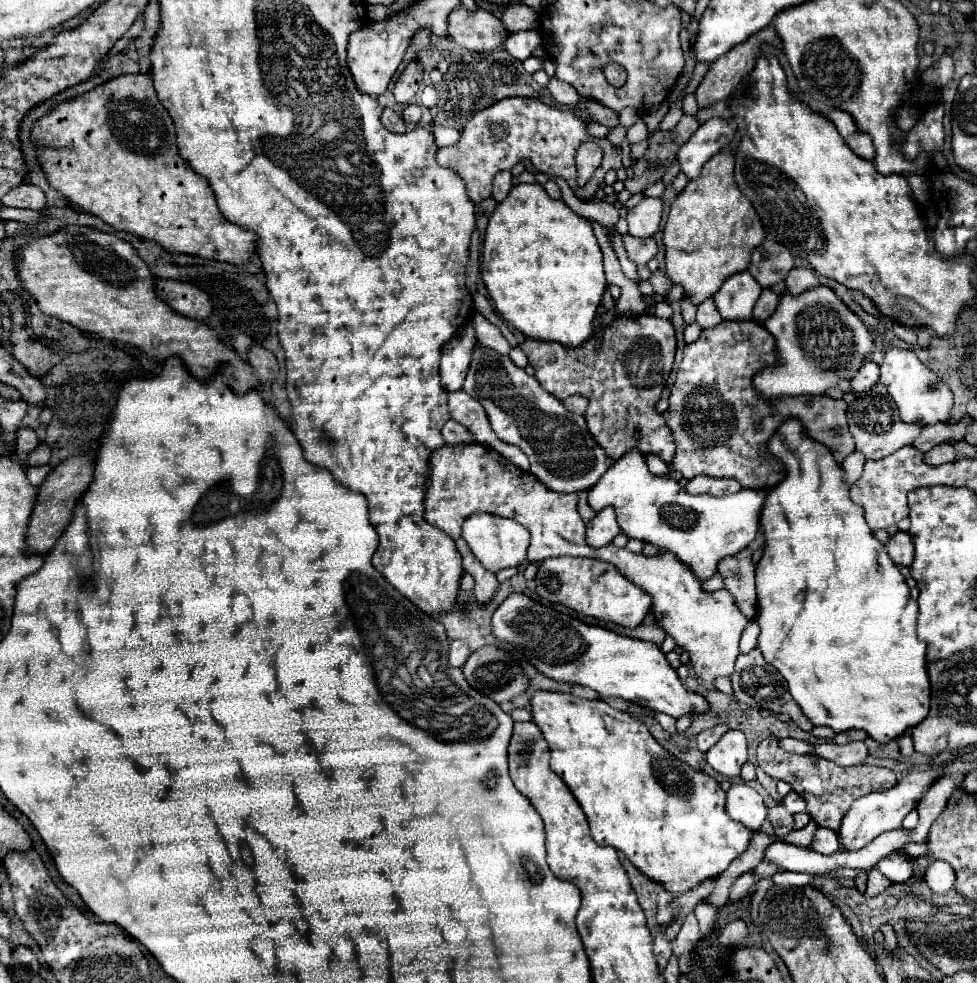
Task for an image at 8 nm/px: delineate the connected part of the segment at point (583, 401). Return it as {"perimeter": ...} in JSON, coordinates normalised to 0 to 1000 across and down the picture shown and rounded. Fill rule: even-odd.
{"perimeter":[[[588,402],[588,404],[581,404],[581,406],[577,406],[575,408],[577,410],[577,414],[581,416],[581,418],[585,418],[585,420],[598,420],[600,418],[600,414],[602,414],[602,406],[600,404],[594,404],[594,402]]]}

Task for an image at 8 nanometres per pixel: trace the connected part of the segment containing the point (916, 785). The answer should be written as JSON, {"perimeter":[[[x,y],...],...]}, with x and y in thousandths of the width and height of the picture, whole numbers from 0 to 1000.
{"perimeter":[[[964,778],[958,784],[948,784],[948,786],[933,786],[927,788],[919,795],[917,801],[909,803],[909,805],[901,805],[901,807],[890,807],[884,809],[880,813],[876,813],[872,817],[872,821],[868,823],[868,827],[862,833],[862,841],[860,841],[860,858],[864,860],[864,864],[868,866],[878,866],[882,862],[886,862],[893,854],[897,854],[901,847],[911,845],[911,843],[919,843],[923,841],[923,833],[933,825],[933,821],[940,819],[942,811],[954,801],[954,797],[958,792],[962,792],[966,788]]]}

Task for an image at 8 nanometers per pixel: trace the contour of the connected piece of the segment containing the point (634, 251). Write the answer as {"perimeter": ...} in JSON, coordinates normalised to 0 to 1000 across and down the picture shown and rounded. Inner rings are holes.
{"perimeter":[[[641,239],[639,249],[641,249],[641,255],[643,255],[643,261],[653,270],[663,268],[673,257],[673,249],[671,249],[671,245],[667,241],[665,243],[653,243],[653,241]]]}

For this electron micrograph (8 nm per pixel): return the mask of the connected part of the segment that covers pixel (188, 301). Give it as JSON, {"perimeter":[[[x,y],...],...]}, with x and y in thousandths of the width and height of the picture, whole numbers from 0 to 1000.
{"perimeter":[[[162,286],[160,298],[184,320],[209,327],[219,318],[219,308],[215,306],[213,298],[209,298],[201,290],[186,286]]]}

